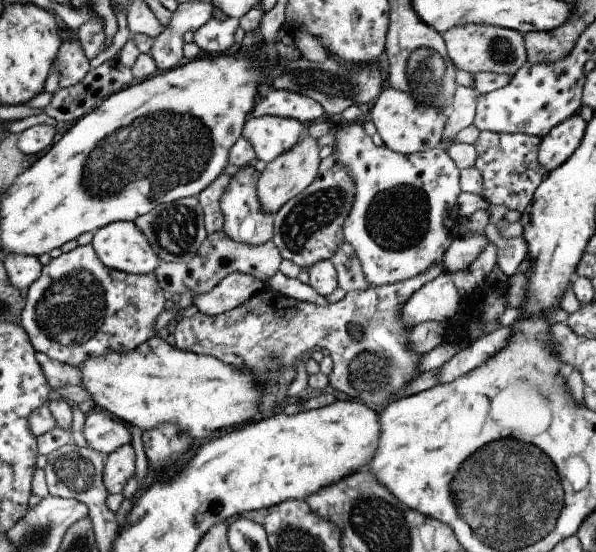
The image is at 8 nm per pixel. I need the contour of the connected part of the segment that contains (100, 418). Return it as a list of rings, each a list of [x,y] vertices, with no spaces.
[[[100,409],[86,412],[83,437],[88,448],[108,455],[115,449],[132,443],[132,437],[124,423],[111,419],[109,413]]]

